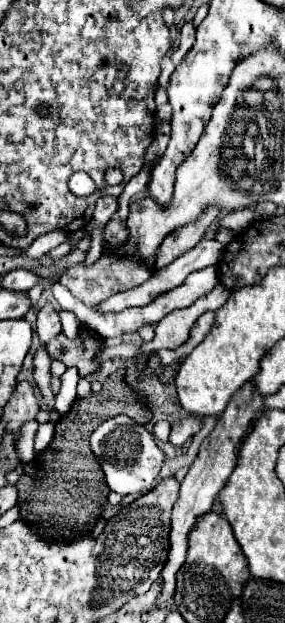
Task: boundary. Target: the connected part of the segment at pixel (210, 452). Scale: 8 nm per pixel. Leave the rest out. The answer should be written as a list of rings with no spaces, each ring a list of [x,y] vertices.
[[[245,383],[245,387],[241,387],[241,391],[237,391],[237,395],[233,395],[233,399],[229,401],[229,405],[225,407],[225,411],[221,413],[219,417],[219,423],[217,427],[213,429],[213,433],[201,443],[201,449],[199,449],[199,455],[197,459],[193,461],[193,465],[189,467],[183,483],[181,483],[181,495],[173,507],[173,513],[171,513],[171,533],[169,533],[169,555],[167,555],[167,561],[165,561],[165,567],[161,571],[161,581],[163,581],[163,587],[161,587],[161,595],[157,599],[157,607],[167,607],[167,603],[173,599],[175,595],[175,585],[177,585],[177,571],[179,567],[183,565],[185,561],[185,553],[187,553],[187,535],[189,531],[193,529],[195,525],[195,519],[203,513],[207,513],[215,499],[217,499],[217,493],[221,491],[221,487],[225,485],[225,481],[229,479],[229,475],[233,473],[235,469],[235,463],[237,463],[237,447],[243,439],[243,435],[247,433],[251,421],[257,417],[257,413],[263,409],[263,399],[253,391],[251,383]]]

